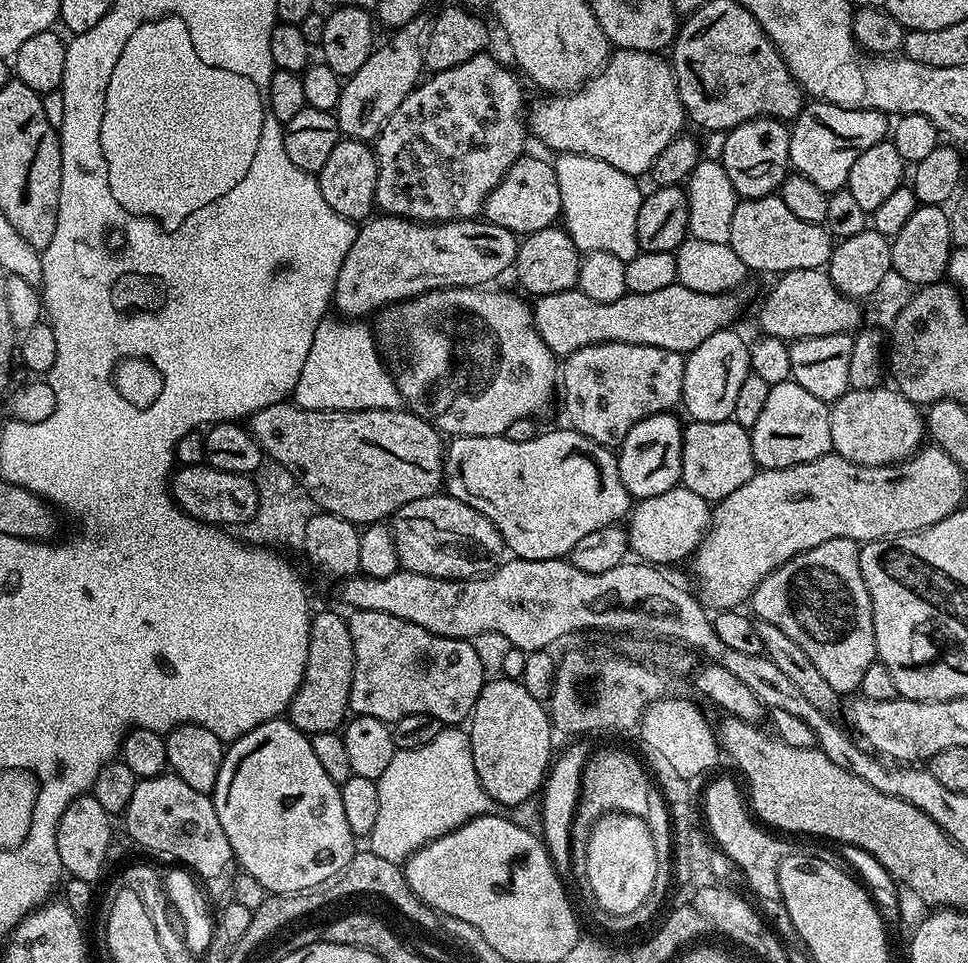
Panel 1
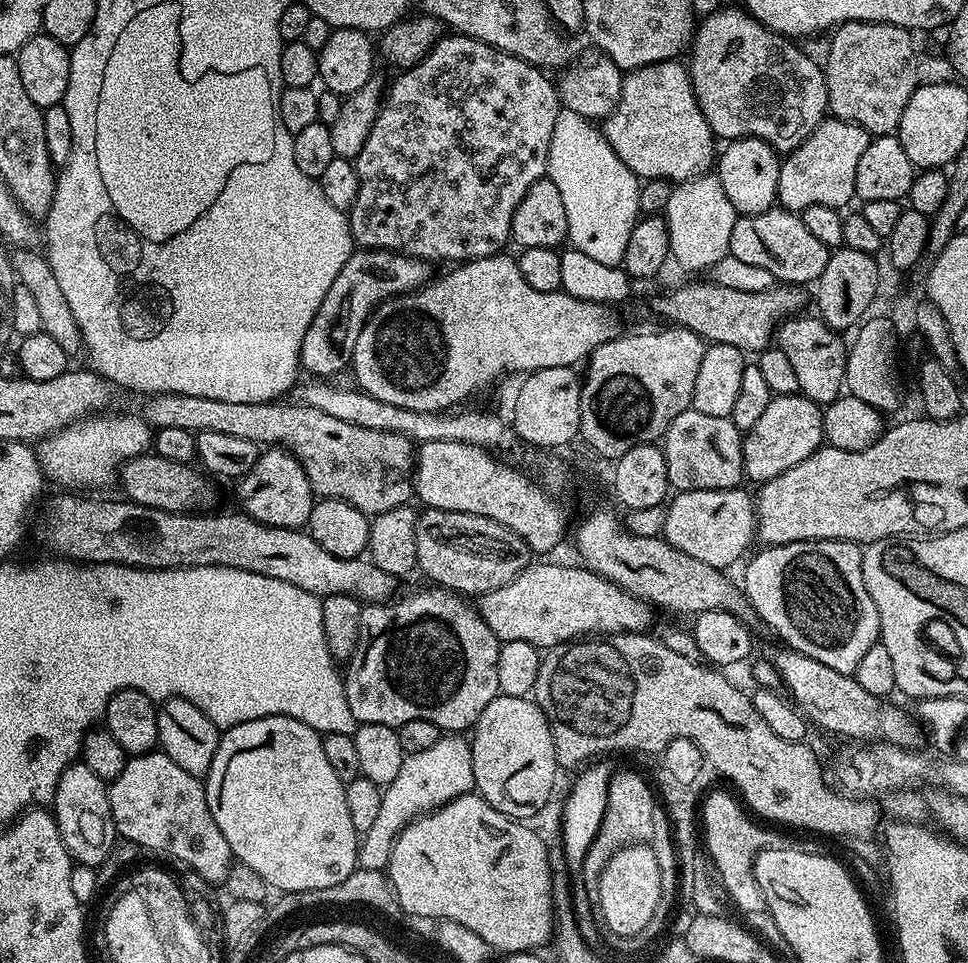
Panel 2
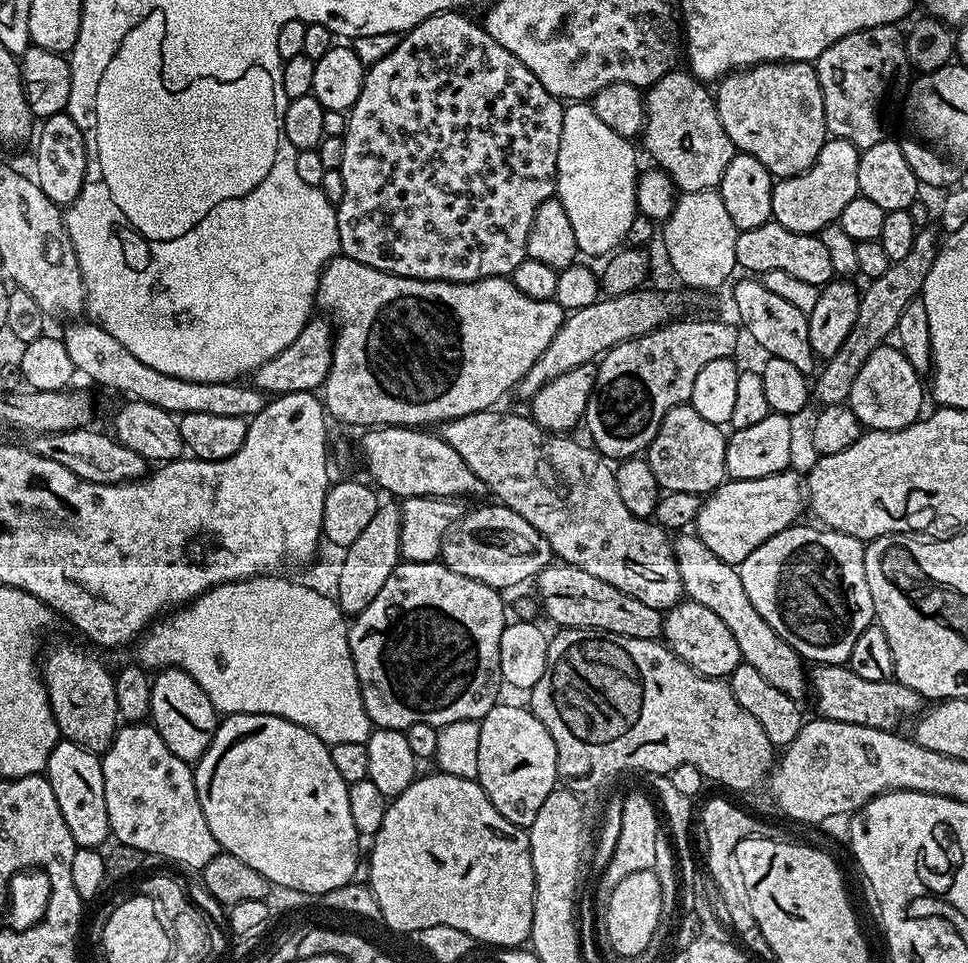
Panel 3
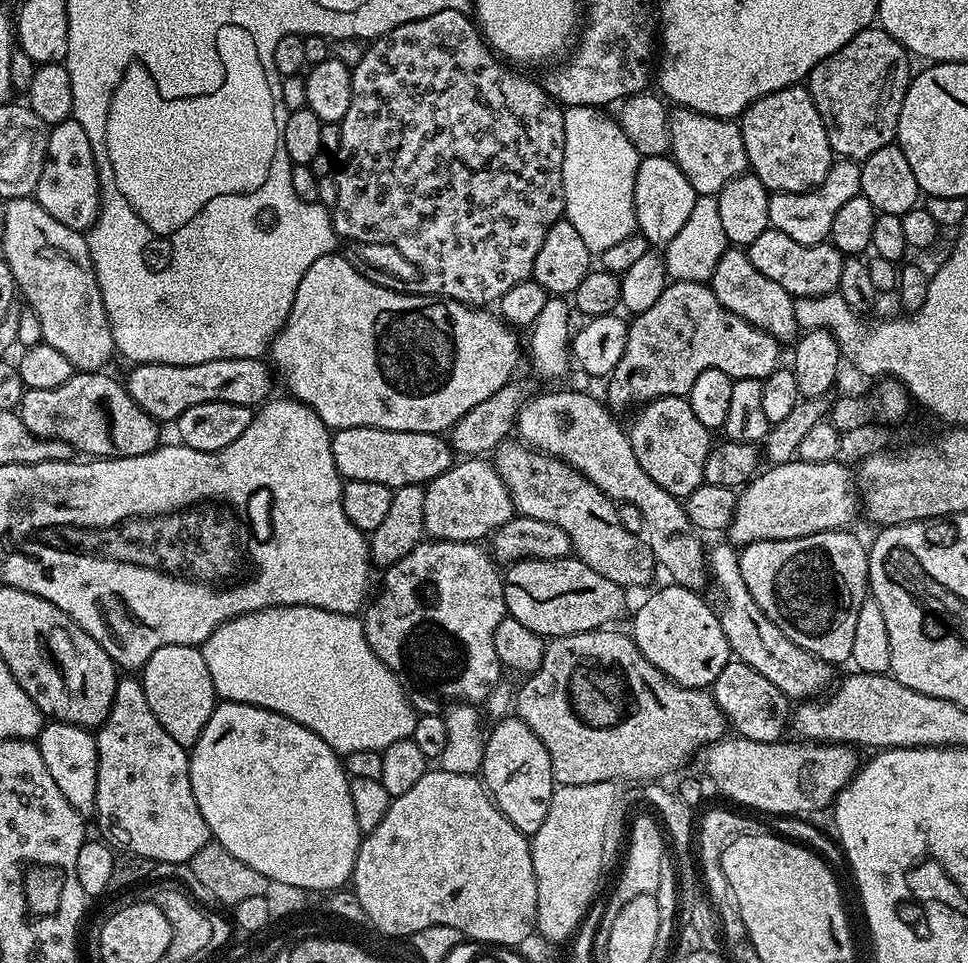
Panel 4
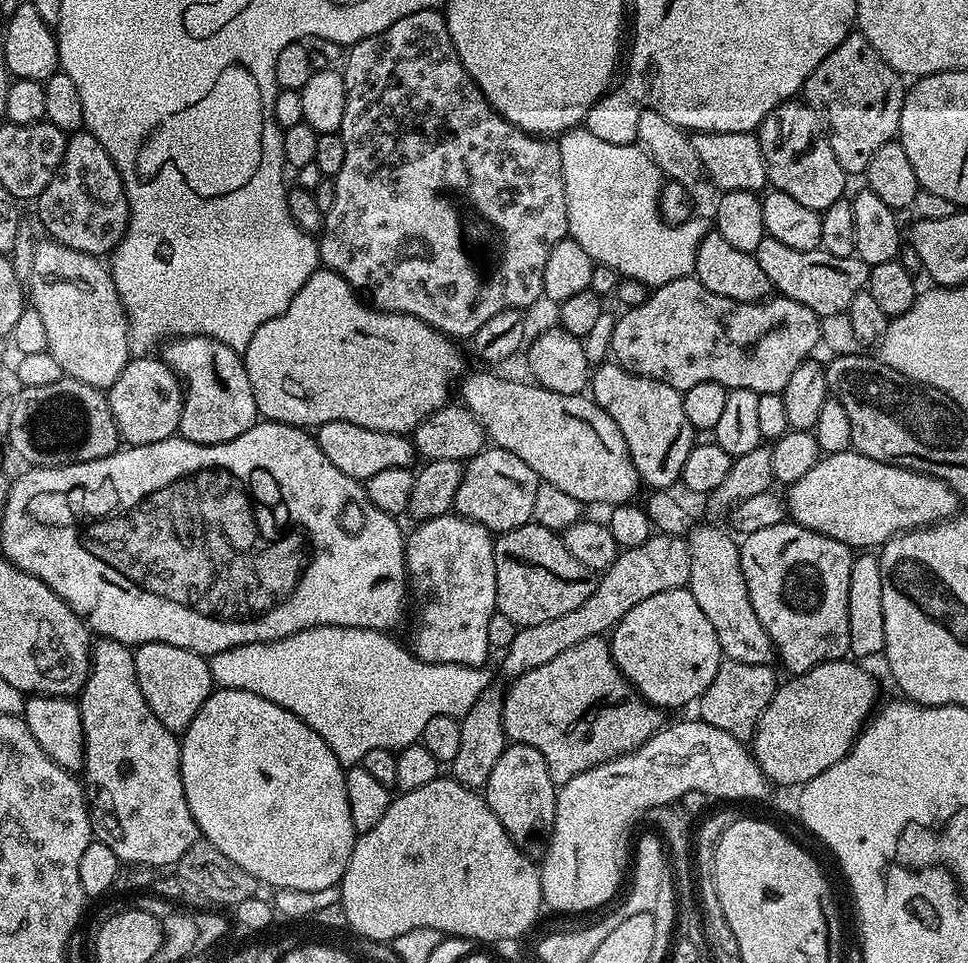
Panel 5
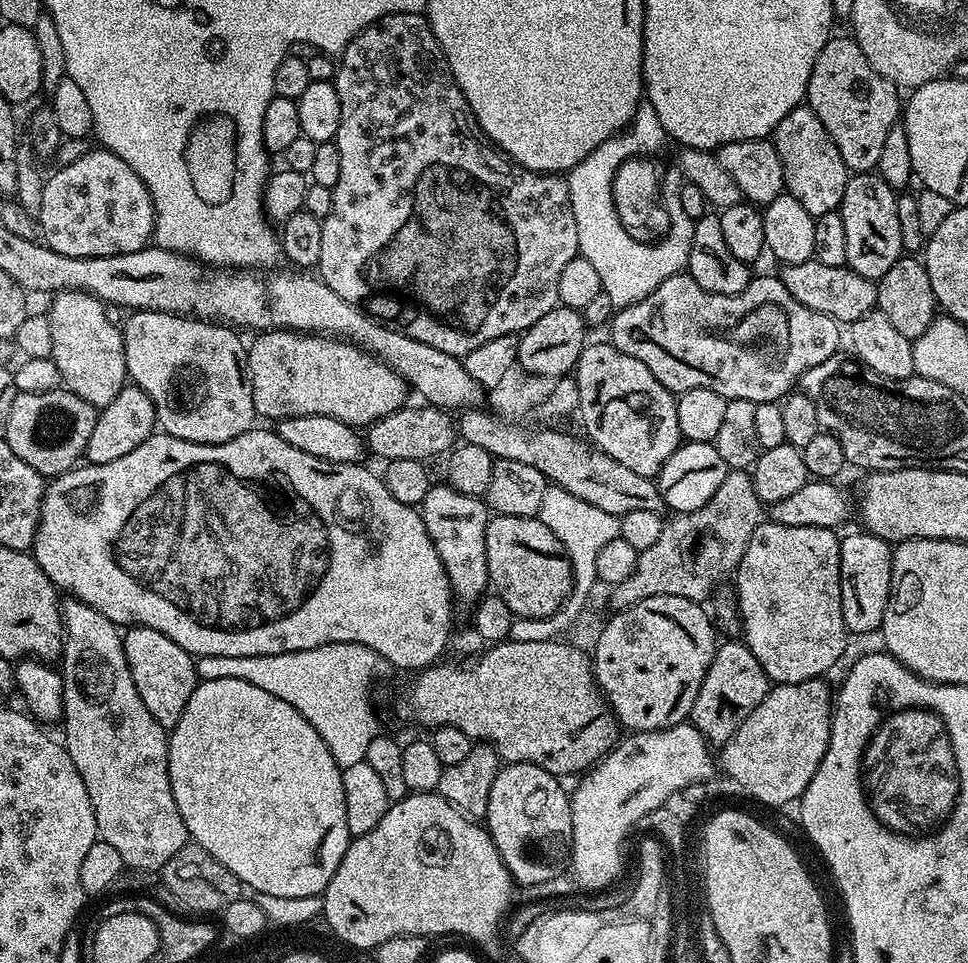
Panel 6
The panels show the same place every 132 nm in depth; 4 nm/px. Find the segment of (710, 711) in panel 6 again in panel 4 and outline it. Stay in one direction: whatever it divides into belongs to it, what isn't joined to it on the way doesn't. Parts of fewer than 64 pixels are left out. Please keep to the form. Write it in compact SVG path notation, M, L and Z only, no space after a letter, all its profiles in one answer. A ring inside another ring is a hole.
M737 658L729 659L728 664L722 666L722 674L718 674L716 681L710 685L710 691L737 737L767 744L785 739L784 731L787 733L790 728L790 699L765 675L758 674L754 667Z

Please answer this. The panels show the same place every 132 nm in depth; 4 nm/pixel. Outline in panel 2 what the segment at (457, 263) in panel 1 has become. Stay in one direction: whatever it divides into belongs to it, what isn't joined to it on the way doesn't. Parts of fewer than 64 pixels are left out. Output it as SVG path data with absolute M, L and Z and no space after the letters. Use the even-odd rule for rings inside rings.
M360 248L346 258L346 266L334 278L326 298L322 298L322 306L318 306L318 314L314 314L314 322L310 322L310 330L306 330L306 338L302 338L300 351L300 367L312 378L330 378L352 363L354 346L358 342L358 334L362 334L362 326L370 318L370 314L383 300L391 300L394 296L402 296L405 292L414 292L417 288L433 279L433 265L416 256L403 256L400 252L388 252L385 248Z

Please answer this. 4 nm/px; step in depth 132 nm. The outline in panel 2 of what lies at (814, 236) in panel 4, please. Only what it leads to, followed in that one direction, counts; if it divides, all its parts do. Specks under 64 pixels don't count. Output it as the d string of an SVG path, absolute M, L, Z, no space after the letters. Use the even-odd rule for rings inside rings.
M835 118L821 120L820 125L795 150L783 157L776 195L779 207L797 214L804 212L806 206L844 210L856 196L854 174L858 158L866 154L869 139L868 132L857 124Z

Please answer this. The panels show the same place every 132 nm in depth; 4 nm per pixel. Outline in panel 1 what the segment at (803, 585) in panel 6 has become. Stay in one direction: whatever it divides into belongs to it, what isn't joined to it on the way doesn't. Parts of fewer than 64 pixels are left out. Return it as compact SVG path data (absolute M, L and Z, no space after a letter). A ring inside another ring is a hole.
M850 538L822 542L787 560L752 591L751 611L778 626L818 666L822 678L841 694L855 693L862 674L877 663L870 594L860 569L861 545Z

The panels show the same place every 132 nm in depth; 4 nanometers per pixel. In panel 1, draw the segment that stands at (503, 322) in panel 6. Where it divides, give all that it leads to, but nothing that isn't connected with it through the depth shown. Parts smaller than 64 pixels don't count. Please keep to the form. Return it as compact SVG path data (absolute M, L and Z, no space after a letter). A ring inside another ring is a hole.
M478 55L461 65L431 73L421 79L412 92L406 94L402 106L390 114L374 141L378 166L376 208L381 213L421 224L479 217L488 195L502 182L510 166L525 155L526 103L521 77L490 55Z

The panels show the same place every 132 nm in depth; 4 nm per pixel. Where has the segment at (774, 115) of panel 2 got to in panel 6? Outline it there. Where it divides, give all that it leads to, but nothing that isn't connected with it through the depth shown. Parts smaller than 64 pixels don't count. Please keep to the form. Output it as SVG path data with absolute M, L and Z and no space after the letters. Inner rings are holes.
M801 106L790 110L782 122L778 122L774 133L774 143L778 150L778 158L782 162L782 174L787 195L793 196L811 216L821 216L827 212L835 212L842 202L842 194L846 190L846 182L849 178L846 162L842 162L842 154L838 154L838 146L826 134L826 126L818 122L818 114L814 114L811 108Z

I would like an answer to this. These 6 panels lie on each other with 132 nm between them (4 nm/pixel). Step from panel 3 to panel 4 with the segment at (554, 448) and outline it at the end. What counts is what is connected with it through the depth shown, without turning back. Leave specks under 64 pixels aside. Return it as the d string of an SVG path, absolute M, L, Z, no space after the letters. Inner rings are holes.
M516 438L498 445L494 458L496 473L508 487L513 509L519 515L550 522L558 526L558 530L566 530L575 559L590 566L590 570L598 570L602 578L610 578L610 582L621 588L631 590L651 582L652 551L637 533L620 524L617 505L581 472L558 458L537 452Z

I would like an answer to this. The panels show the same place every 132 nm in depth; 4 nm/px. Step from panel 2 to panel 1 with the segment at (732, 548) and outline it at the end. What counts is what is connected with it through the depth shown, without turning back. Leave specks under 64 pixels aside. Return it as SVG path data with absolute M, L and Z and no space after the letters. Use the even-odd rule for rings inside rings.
M677 486L666 494L654 494L654 498L639 501L631 509L626 520L628 546L633 557L653 566L687 561L708 533L712 522L709 501L698 498L694 490Z

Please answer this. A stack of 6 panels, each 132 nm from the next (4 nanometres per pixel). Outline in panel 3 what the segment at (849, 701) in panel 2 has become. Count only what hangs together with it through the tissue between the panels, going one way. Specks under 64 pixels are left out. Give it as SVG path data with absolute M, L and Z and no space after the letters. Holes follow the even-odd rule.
M694 534L677 536L680 537L675 537L674 547L684 596L698 602L698 606L706 606L706 610L718 614L718 618L726 622L730 634L734 634L734 642L738 642L743 663L754 666L754 670L758 670L758 674L762 674L766 682L778 686L782 694L790 694L790 698L797 702L803 701L804 691L807 693L810 688L806 668L804 672L805 661L796 653L794 646L782 639L774 630L774 626L770 626L770 622L766 622L766 618L762 618L762 614L754 610L754 602L750 602L750 597L742 586L739 567L722 562L722 558L718 558L718 554L713 554L710 546L706 546Z

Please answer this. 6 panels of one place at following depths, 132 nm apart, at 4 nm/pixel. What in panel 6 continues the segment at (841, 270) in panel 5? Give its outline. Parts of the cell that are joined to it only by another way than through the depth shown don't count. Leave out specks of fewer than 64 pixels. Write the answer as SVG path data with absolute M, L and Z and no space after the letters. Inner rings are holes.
M815 258L797 264L785 264L779 269L781 282L802 302L802 306L810 306L810 310L826 314L834 318L841 326L850 326L862 314L876 308L877 281L858 274L847 266L822 266Z

